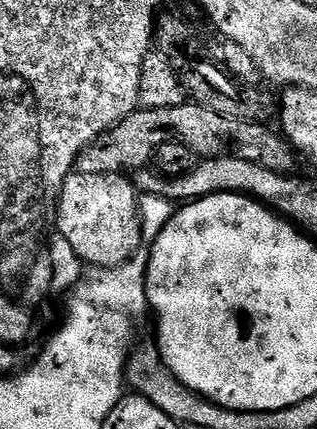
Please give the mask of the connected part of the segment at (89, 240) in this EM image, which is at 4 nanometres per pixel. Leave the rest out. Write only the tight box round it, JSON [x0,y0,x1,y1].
[56,170,143,267]

